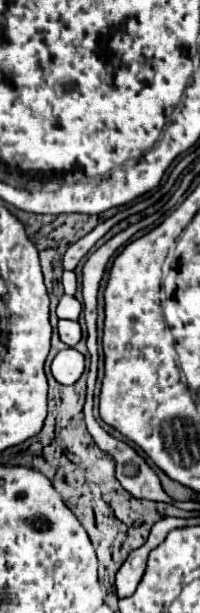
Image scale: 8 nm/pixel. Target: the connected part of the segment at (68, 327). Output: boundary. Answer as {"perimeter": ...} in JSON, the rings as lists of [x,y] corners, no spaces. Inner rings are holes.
{"perimeter":[[[60,319],[58,321],[58,331],[60,331],[60,339],[68,345],[74,347],[80,339],[82,339],[82,329],[78,321],[68,321],[68,319]]]}

